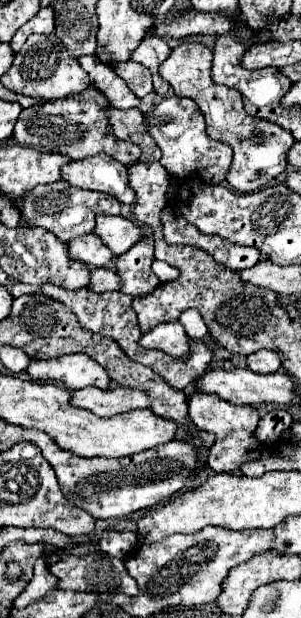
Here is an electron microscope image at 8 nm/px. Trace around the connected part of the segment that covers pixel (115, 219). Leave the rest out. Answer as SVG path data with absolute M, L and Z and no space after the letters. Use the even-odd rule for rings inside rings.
M98 214L94 234L100 236L100 240L112 250L112 254L120 256L140 240L142 230L134 222L126 220L124 216Z

